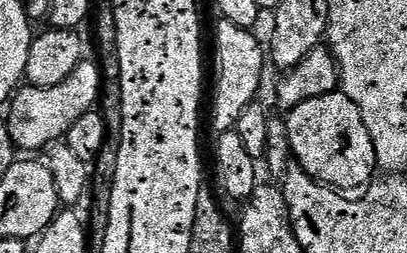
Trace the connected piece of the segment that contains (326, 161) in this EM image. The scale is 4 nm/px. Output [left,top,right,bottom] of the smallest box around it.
[286,92,379,191]

